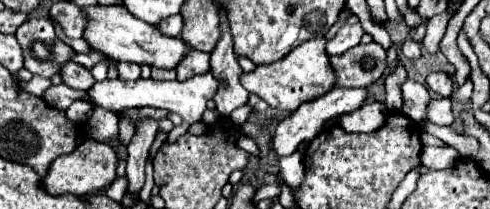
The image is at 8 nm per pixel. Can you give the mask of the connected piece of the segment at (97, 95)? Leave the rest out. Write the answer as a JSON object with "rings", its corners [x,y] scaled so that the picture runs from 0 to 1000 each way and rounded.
{"rings":[[[431,340],[414,349],[414,359],[398,359],[382,388],[316,388],[316,378],[284,378],[284,388],[247,388],[247,378],[214,378],[194,397],[182,426],[182,474],[231,541],[243,541],[251,522],[263,512],[320,512],[320,522],[337,522],[345,541],[365,541],[378,589],[357,603],[343,641],[341,675],[335,689],[357,679],[367,646],[382,627],[382,608],[398,579],[410,569],[414,531],[422,522],[422,483],[439,464],[439,435],[447,426],[447,378],[439,378],[439,359],[431,359]]]}

